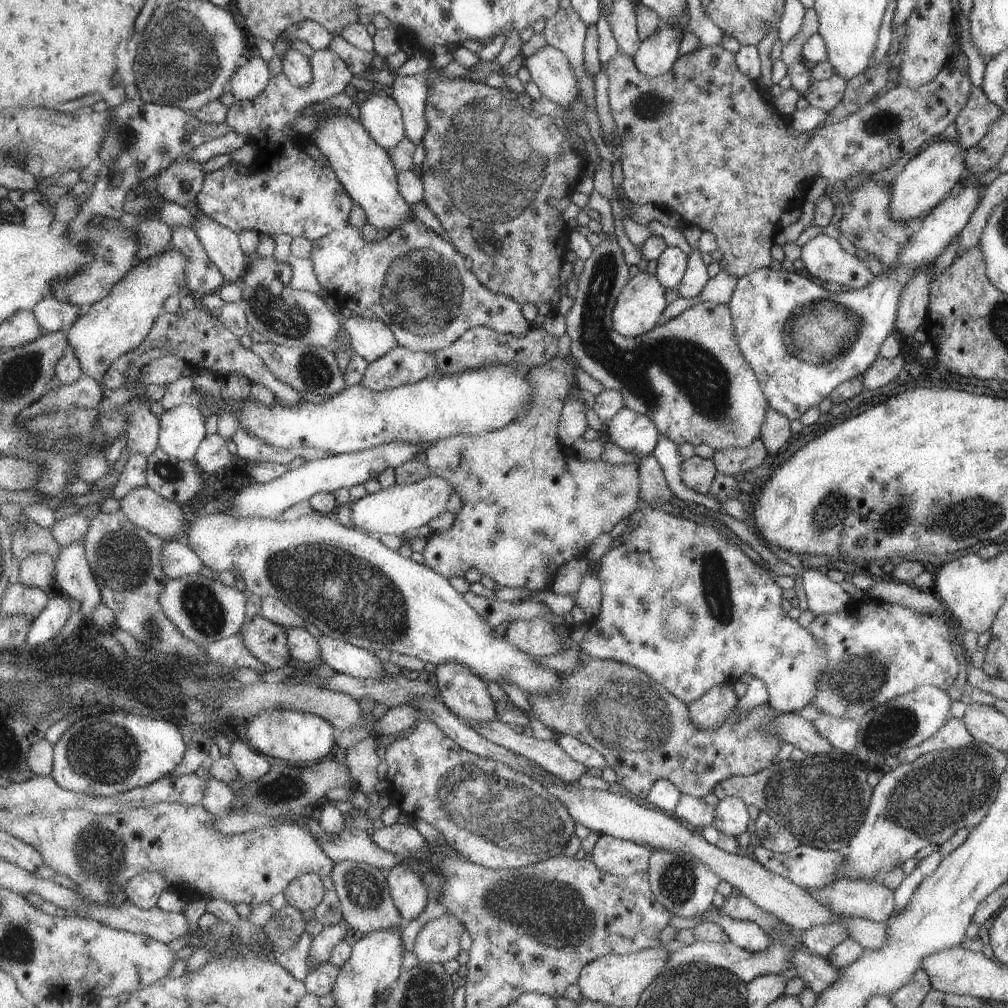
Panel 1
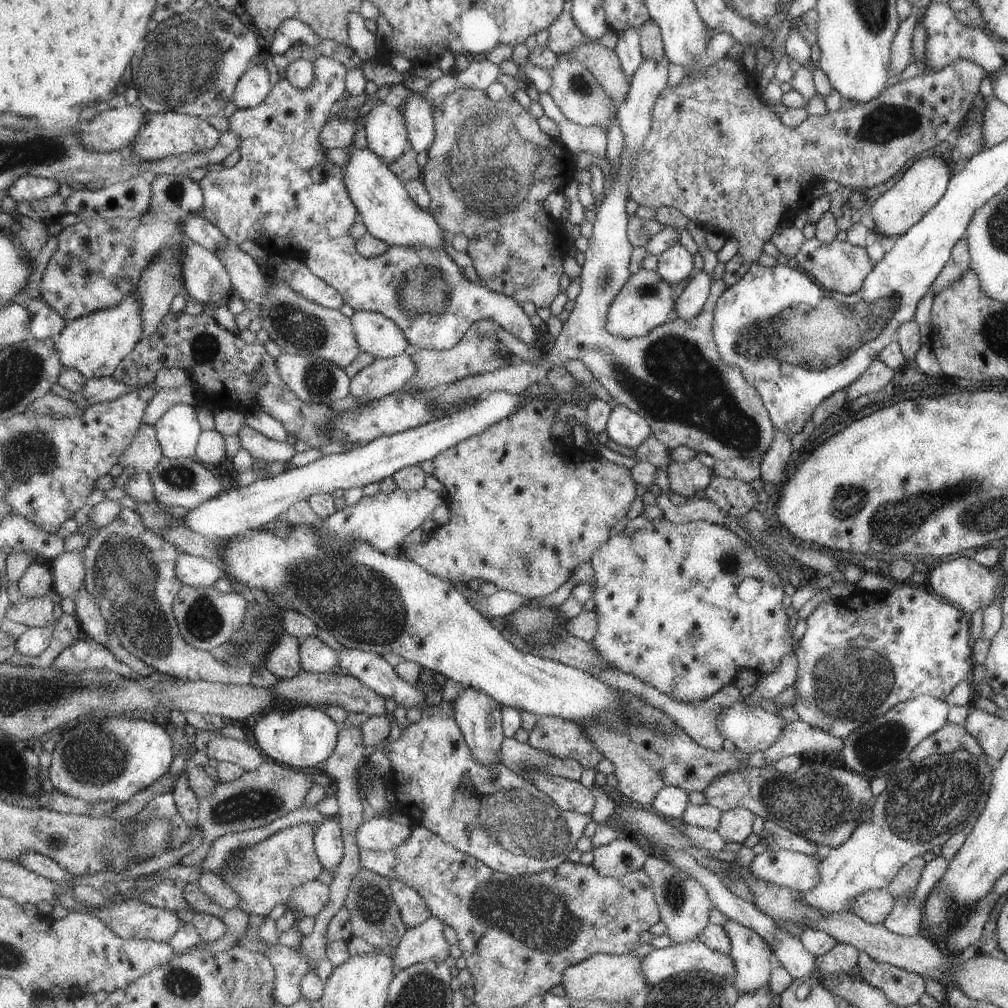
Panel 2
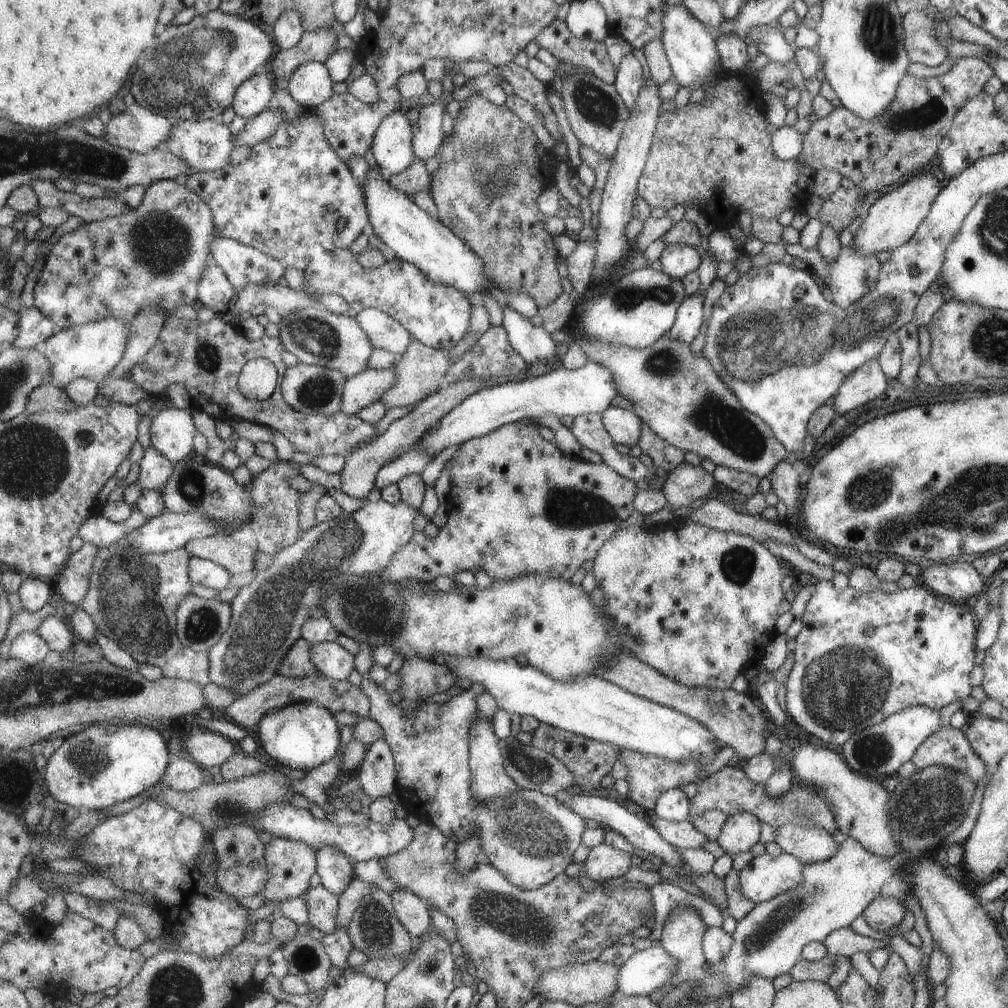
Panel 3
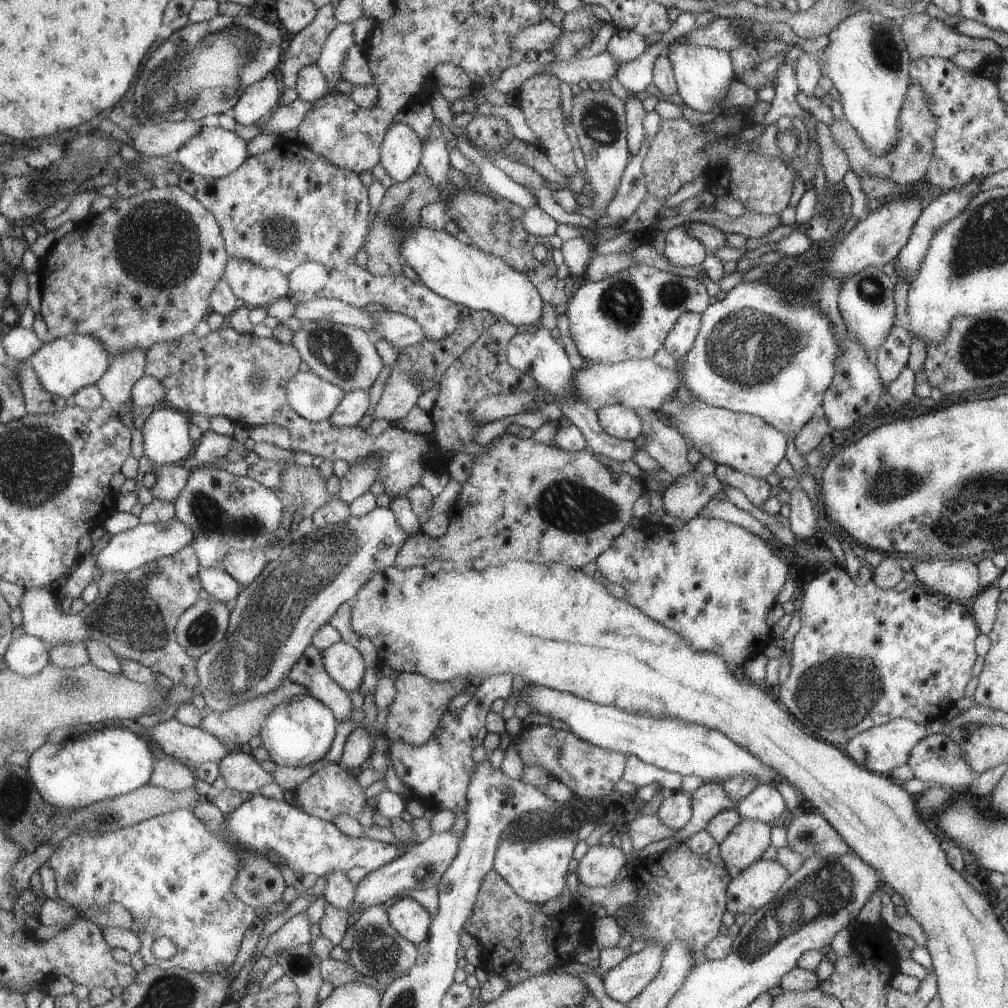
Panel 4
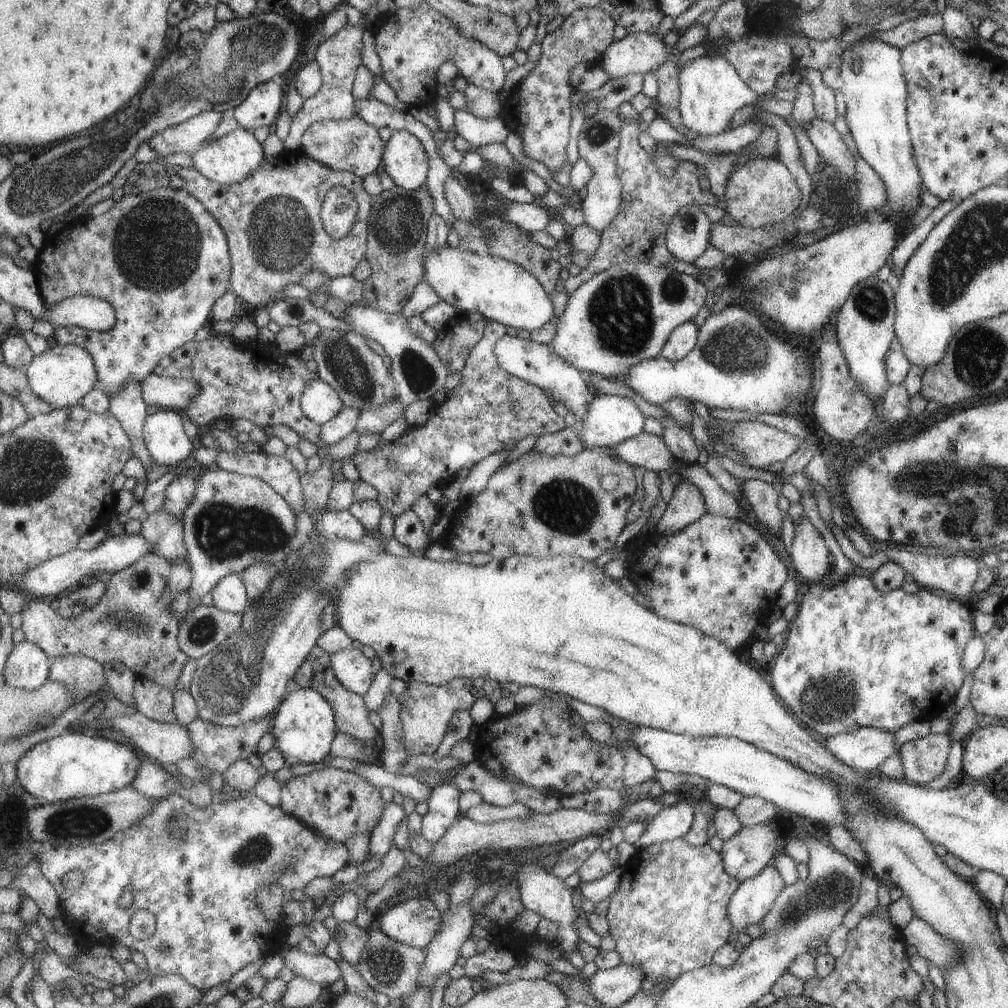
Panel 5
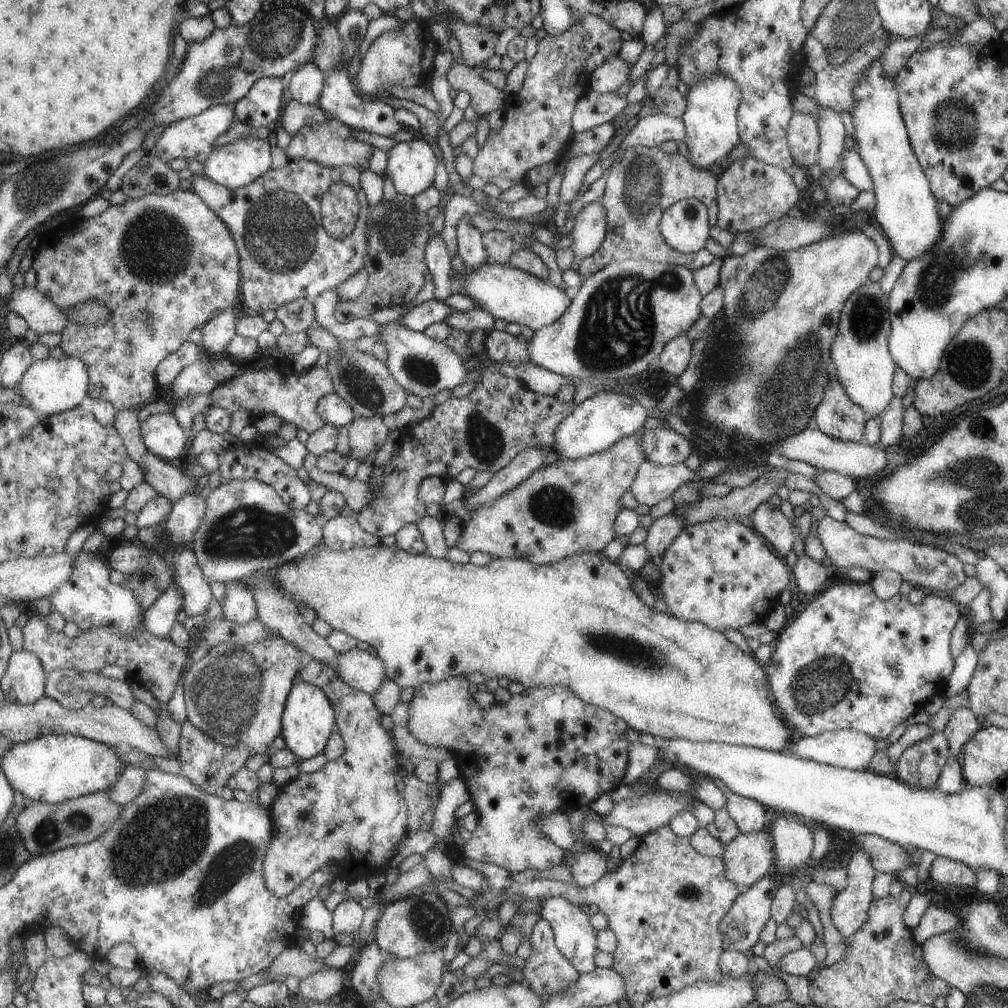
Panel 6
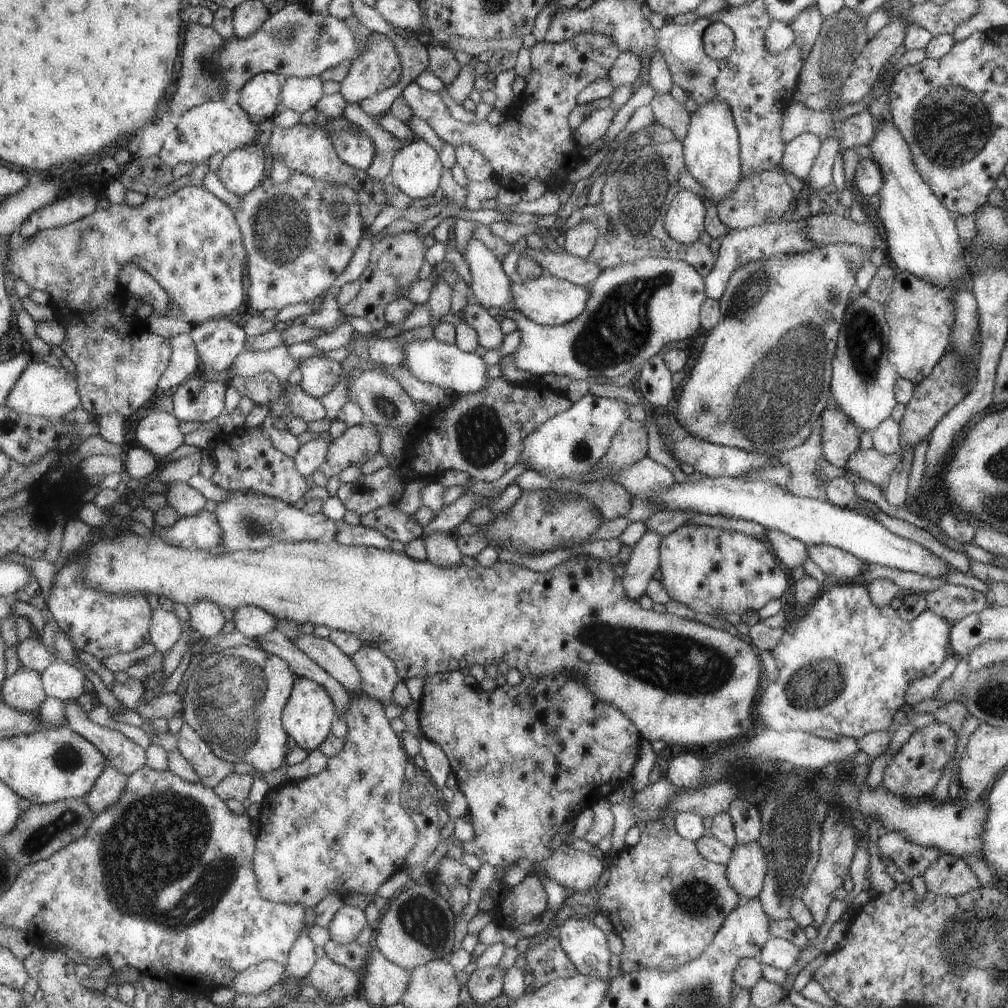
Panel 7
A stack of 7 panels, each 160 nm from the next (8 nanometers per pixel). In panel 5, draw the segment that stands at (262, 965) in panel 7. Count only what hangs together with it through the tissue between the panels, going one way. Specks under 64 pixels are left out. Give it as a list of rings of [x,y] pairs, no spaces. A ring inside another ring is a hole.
[[[294,946],[285,952],[283,962],[297,976],[325,987],[331,986],[341,978],[339,964],[323,953],[312,955]]]

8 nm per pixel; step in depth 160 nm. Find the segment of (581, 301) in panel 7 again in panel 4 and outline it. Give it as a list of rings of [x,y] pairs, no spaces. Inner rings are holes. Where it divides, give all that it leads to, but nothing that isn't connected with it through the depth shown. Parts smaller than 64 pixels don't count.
[[[424,225],[407,231],[400,238],[400,251],[406,264],[418,274],[419,280],[438,295],[478,311],[496,314],[520,329],[541,320],[546,302],[535,283],[515,270],[501,257],[485,252],[475,244],[464,244],[449,231],[433,230]]]

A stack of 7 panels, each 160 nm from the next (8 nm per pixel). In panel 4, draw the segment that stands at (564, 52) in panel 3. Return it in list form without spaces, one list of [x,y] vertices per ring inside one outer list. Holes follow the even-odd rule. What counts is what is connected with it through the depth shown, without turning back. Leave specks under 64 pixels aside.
[[[545,19],[539,24],[525,27],[523,31],[515,34],[512,40],[512,48],[515,51],[527,52],[527,50],[535,50],[543,52],[543,50],[552,50],[554,44],[564,33],[561,26],[553,24],[551,20]]]

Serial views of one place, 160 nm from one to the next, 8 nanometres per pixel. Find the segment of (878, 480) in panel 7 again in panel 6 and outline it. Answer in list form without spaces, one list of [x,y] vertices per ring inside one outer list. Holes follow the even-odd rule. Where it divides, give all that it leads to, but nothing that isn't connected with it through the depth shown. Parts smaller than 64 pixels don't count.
[[[807,428],[797,434],[788,436],[778,444],[777,454],[789,460],[807,462],[807,464],[814,466],[819,471],[835,471],[854,480],[871,476],[885,465],[885,449],[872,448],[871,445],[866,444],[864,441],[859,443],[843,442],[827,436],[819,429]]]

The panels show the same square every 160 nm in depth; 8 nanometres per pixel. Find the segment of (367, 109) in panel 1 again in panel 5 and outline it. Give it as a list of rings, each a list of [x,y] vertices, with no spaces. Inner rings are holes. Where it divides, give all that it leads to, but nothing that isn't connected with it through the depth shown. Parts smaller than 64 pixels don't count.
[[[391,131],[391,137],[386,142],[384,152],[383,170],[395,182],[396,186],[403,187],[414,191],[425,184],[428,172],[430,171],[430,152],[423,141],[412,132],[409,131]]]

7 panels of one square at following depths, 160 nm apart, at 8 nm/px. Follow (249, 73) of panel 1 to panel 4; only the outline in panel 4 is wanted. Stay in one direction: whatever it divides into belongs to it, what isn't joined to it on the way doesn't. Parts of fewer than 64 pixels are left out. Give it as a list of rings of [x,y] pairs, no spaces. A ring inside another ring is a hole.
[[[269,74],[247,87],[245,94],[232,111],[242,125],[255,125],[271,116],[280,106],[279,102],[281,102],[279,82]]]

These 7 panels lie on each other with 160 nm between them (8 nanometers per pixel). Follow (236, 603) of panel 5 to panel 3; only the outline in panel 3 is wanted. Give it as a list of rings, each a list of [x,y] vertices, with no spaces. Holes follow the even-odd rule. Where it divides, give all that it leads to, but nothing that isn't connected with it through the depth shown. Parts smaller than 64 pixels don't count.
[[[192,557],[190,560],[190,577],[193,584],[199,584],[205,588],[214,588],[219,592],[229,588],[231,573],[220,564],[209,559]]]

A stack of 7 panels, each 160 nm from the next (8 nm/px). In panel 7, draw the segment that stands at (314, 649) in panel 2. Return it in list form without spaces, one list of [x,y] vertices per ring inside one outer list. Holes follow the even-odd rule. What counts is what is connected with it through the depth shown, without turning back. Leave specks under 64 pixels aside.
[[[361,647],[351,655],[362,676],[362,690],[371,697],[379,699],[386,708],[389,718],[401,717],[404,708],[394,700],[395,687],[403,680],[398,665],[382,648]]]

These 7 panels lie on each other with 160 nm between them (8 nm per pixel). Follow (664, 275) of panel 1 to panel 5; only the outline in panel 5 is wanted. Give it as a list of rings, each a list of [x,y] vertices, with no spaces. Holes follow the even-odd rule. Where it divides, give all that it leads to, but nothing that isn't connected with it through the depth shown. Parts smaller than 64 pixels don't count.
[[[697,205],[680,206],[670,220],[666,247],[676,260],[691,263],[710,246],[711,224]]]

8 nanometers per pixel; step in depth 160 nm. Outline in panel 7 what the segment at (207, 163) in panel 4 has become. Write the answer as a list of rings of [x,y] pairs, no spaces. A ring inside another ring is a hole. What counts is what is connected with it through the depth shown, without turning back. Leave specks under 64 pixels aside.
[[[239,147],[225,154],[217,175],[222,184],[235,195],[248,195],[265,178],[267,162],[258,149]]]

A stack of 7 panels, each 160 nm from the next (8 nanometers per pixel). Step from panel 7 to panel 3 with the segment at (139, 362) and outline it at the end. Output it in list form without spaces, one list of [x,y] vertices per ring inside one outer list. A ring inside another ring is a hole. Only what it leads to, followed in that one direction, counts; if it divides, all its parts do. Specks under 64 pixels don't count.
[[[158,180],[147,188],[141,206],[134,211],[119,215],[118,217],[107,217],[100,221],[84,222],[76,230],[62,234],[45,258],[45,264],[35,285],[33,306],[39,308],[48,319],[54,320],[61,330],[109,317],[125,319],[128,326],[131,326],[131,322],[134,321],[139,311],[153,305],[161,307],[167,316],[175,308],[183,306],[183,304],[190,304],[192,307],[196,307],[200,305],[198,284],[199,281],[202,281],[206,266],[209,264],[209,256],[211,256],[210,244],[214,242],[215,235],[217,235],[217,228],[214,221],[214,212],[210,204],[202,199],[202,196],[199,196],[196,191],[191,190],[186,184],[179,184],[177,180]]]

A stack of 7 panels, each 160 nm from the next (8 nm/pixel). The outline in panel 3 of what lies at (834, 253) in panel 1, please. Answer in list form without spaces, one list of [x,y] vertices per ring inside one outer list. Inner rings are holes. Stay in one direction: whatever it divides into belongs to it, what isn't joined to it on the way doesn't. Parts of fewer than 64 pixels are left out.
[[[790,243],[788,245],[785,244],[784,249],[800,266],[806,266],[807,269],[815,272],[821,282],[826,280],[826,284],[828,285],[826,290],[832,302],[841,308],[850,306],[851,303],[854,303],[854,300],[861,299],[862,294],[867,294],[870,288],[877,283],[881,265],[873,253],[863,255],[857,252],[851,245],[848,245],[840,248],[837,258],[831,264],[827,264],[827,261],[819,254],[816,246],[803,248],[799,243]]]

